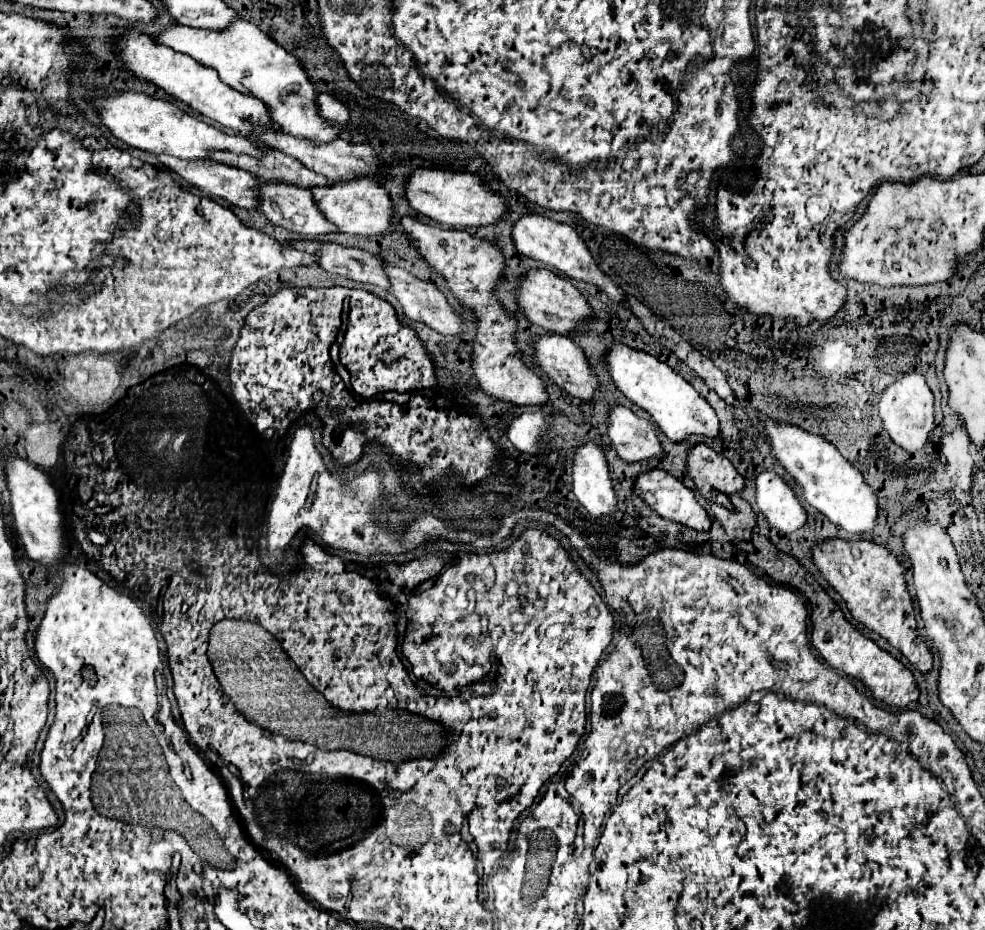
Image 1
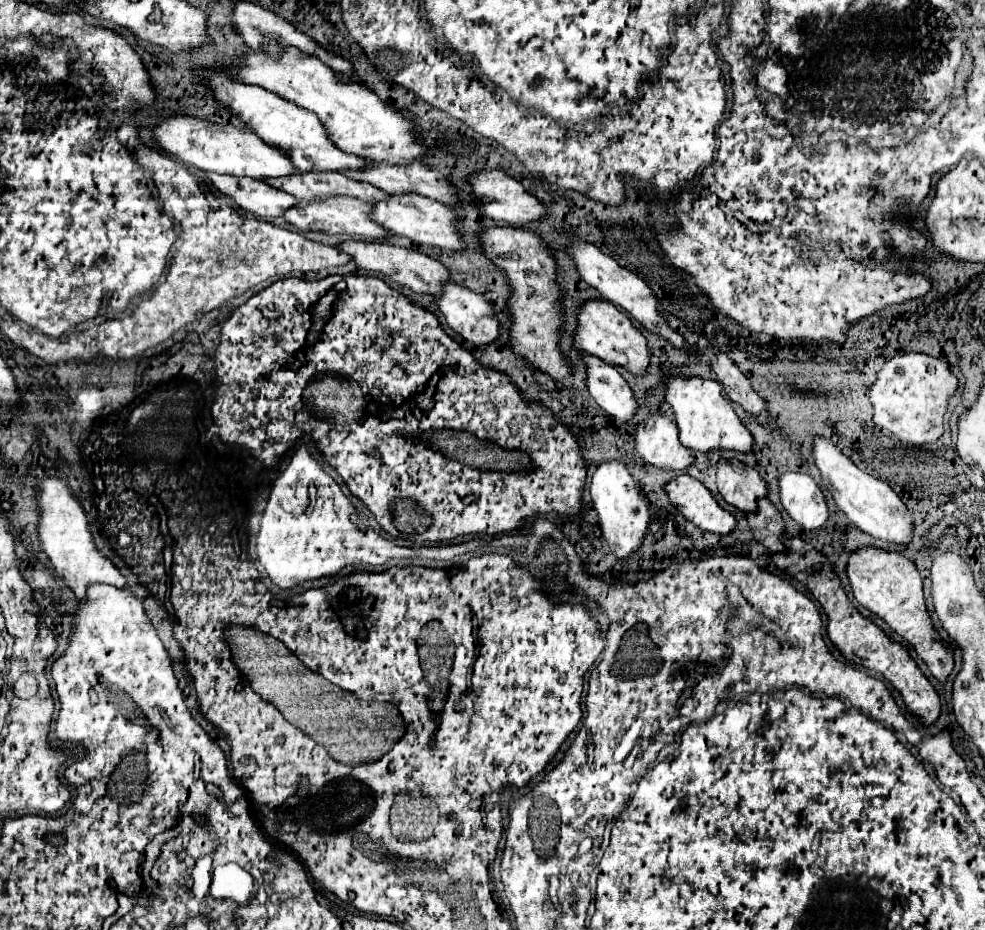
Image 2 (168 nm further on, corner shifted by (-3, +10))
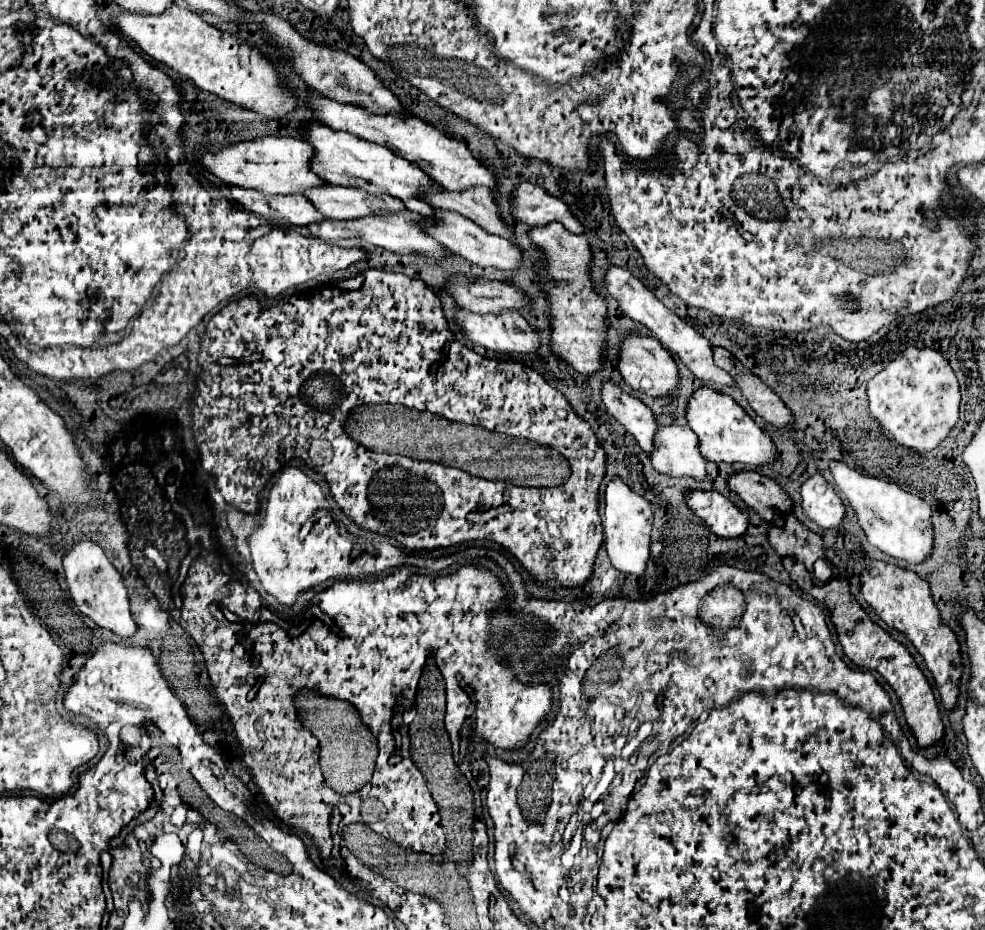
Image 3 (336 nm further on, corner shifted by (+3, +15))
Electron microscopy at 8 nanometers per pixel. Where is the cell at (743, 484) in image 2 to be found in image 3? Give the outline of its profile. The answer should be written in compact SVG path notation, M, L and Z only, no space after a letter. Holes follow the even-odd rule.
M754 471L730 475L728 487L740 495L740 499L752 507L770 525L782 525L780 517L792 513L792 501L786 491L774 481Z

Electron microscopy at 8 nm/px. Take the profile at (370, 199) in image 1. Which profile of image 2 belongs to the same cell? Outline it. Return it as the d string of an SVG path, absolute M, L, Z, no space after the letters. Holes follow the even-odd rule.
M392 194L384 202L372 202L370 206L372 206L370 218L394 234L406 236L406 238L410 238L418 244L426 244L426 246L440 246L440 248L450 248L450 250L464 248L464 244L454 228L456 214L448 206L444 206L432 198L424 198L420 194Z

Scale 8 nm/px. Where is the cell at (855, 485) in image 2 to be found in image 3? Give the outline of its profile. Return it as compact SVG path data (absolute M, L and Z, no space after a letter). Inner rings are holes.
M830 463L834 481L840 489L840 495L854 507L860 527L864 529L868 543L878 547L890 557L902 559L906 563L918 565L924 563L934 549L934 531L932 531L932 509L930 505L916 497L906 493L900 485L888 483L878 477L862 475L854 469L850 469L846 463Z

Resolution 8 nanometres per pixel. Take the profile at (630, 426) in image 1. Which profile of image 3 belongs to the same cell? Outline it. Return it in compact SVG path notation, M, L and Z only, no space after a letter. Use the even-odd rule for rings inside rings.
M668 425L656 433L656 449L650 453L656 471L670 477L706 481L706 459L698 453L698 437L690 427Z

